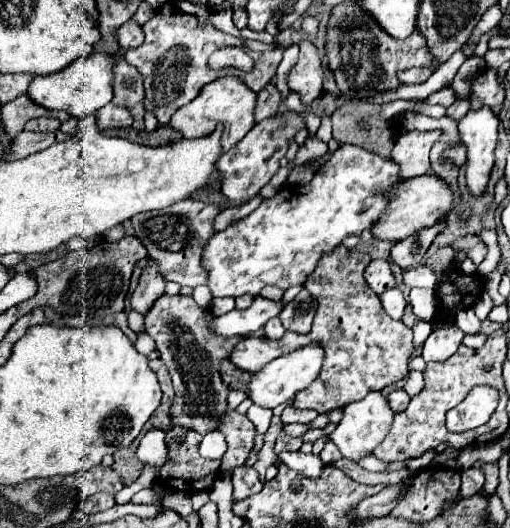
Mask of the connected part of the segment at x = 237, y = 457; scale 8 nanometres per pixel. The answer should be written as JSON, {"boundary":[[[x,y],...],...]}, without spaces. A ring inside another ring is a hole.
{"boundary":[[[227,409],[219,425],[219,431],[227,437],[228,449],[220,466],[220,471],[227,474],[235,467],[245,465],[245,461],[249,459],[255,439],[255,427],[247,419],[247,415],[239,415],[235,409]]]}

